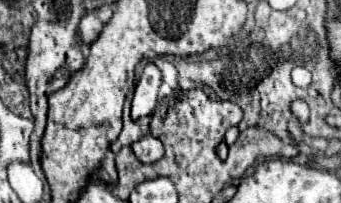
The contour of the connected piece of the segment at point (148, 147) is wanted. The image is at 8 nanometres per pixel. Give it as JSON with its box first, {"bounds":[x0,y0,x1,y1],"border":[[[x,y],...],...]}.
{"bounds":[131,136,163,164],"border":[[[143,136],[141,140],[137,140],[135,144],[131,144],[135,156],[143,162],[143,164],[153,164],[157,160],[161,160],[163,156],[163,144],[159,138],[155,136]]]}

